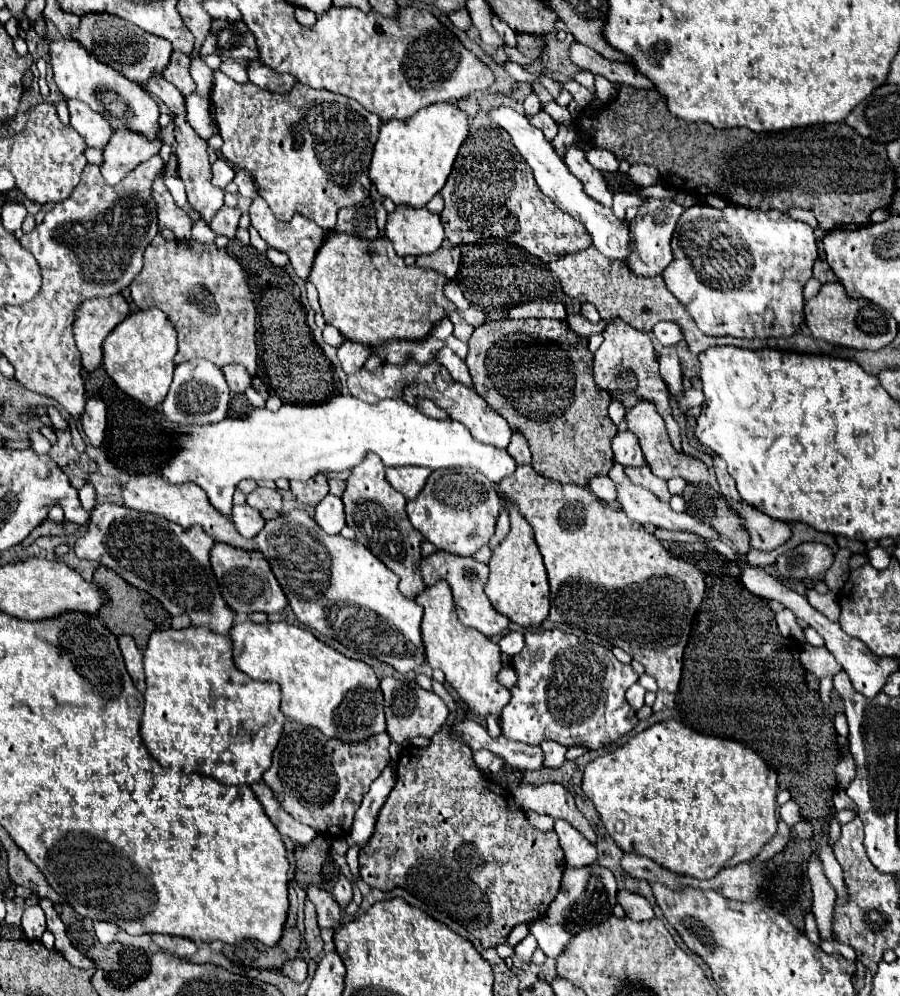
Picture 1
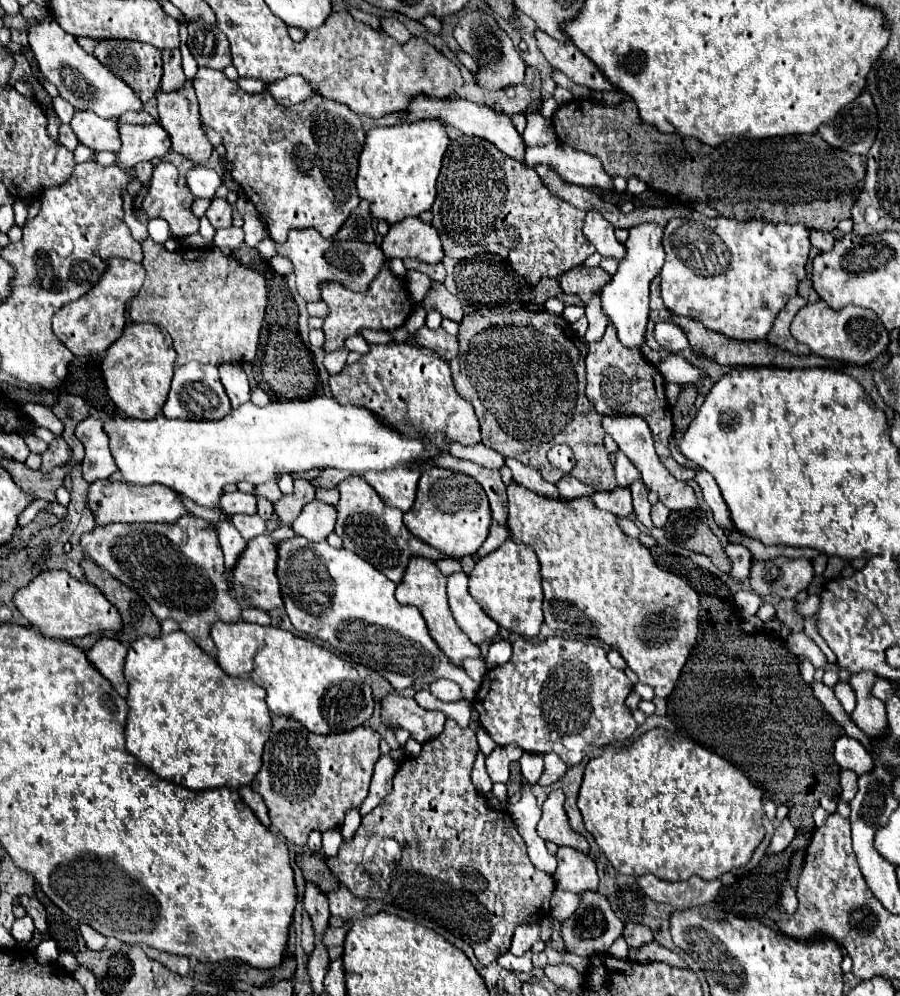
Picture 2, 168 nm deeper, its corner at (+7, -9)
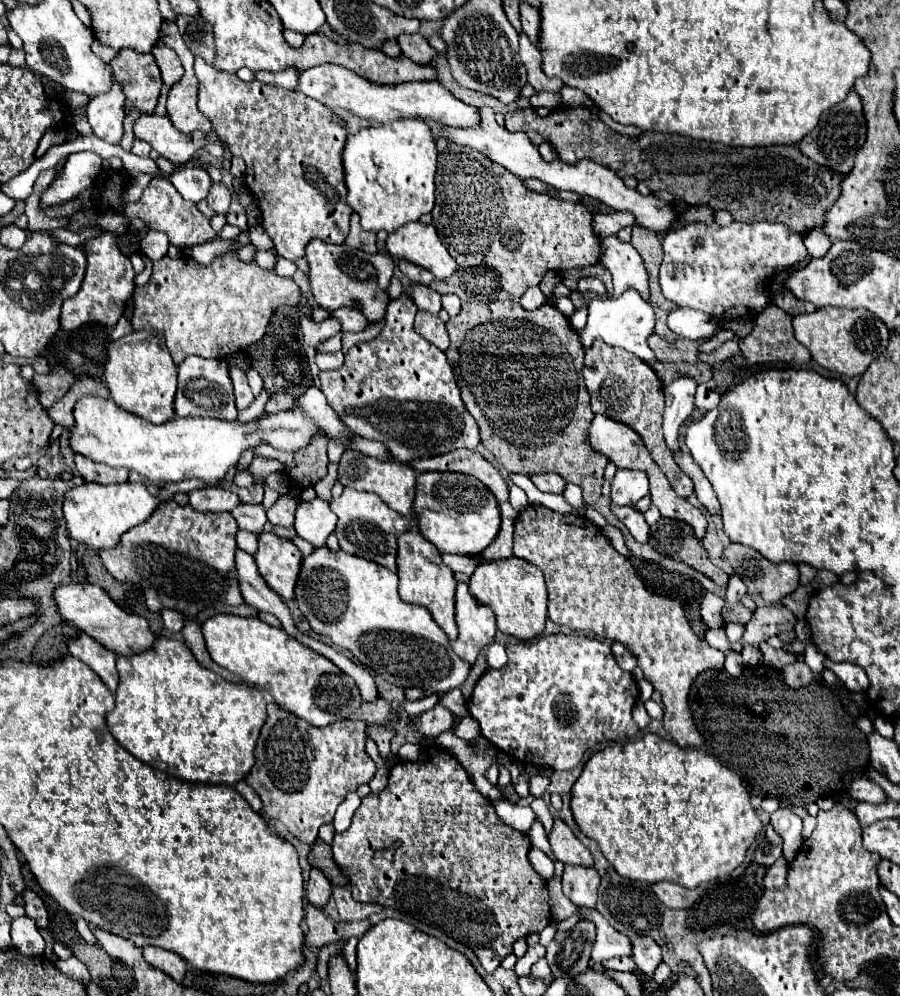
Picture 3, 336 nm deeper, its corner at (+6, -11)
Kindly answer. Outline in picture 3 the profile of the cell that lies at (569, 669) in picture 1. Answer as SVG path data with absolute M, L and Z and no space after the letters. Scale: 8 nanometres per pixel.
M555 633L555 635L543 635L543 637L535 639L535 641L523 641L523 643L517 643L517 645L507 645L507 655L509 655L509 663L503 669L489 669L477 681L477 685L473 689L473 695L471 695L469 703L467 703L467 709L479 721L481 735L489 743L493 743L497 749L501 749L509 757L513 757L517 763L533 765L533 767L549 767L549 769L555 769L555 771L569 771L583 759L587 749L593 749L593 745L603 743L603 741L613 741L613 739L623 739L623 737L635 737L637 735L639 727L637 727L637 723L631 717L631 709L633 709L633 705L635 705L635 701L639 697L639 687L637 687L633 675L629 671L623 671L617 665L609 643L599 641L599 639L591 639L587 635Z

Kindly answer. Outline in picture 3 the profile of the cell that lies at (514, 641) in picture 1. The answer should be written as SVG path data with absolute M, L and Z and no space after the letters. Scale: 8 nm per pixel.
M491 643L487 649L487 665L491 669L501 669L507 663L507 653L501 643Z

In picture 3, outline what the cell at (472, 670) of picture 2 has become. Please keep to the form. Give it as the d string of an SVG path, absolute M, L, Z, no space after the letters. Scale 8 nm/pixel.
M467 583L457 585L457 627L459 635L451 641L451 647L473 665L479 651L493 643L497 627L493 609L471 597Z

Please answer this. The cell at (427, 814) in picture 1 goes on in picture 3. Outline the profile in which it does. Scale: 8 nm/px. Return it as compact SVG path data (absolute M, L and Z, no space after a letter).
M427 747L417 761L399 761L399 763L395 763L393 769L391 769L391 773L389 773L387 787L383 791L379 791L379 793L371 791L367 797L363 797L361 807L353 815L351 827L347 831L343 831L343 833L335 833L335 839L333 839L331 847L333 847L333 857L335 857L337 865L343 869L345 875L351 877L349 887L351 887L353 899L357 899L361 903L377 903L377 905L391 907L391 909L397 909L397 911L405 913L409 919L413 919L413 921L409 921L413 927L417 927L419 931L423 931L423 933L427 933L431 937L437 937L439 941L443 941L449 947L455 947L455 943L463 943L465 947L469 947L477 955L479 963L483 965L483 969L487 973L495 971L501 965L501 961L509 953L513 953L513 943L515 941L525 939L531 933L539 933L551 921L547 883L533 871L533 867L531 867L531 863L527 859L527 853L531 849L529 837L521 835L519 831L515 831L511 827L507 827L497 817L491 801L485 799L475 789L475 785L469 779L467 771L459 765L459 761L455 757L451 757L441 747Z

